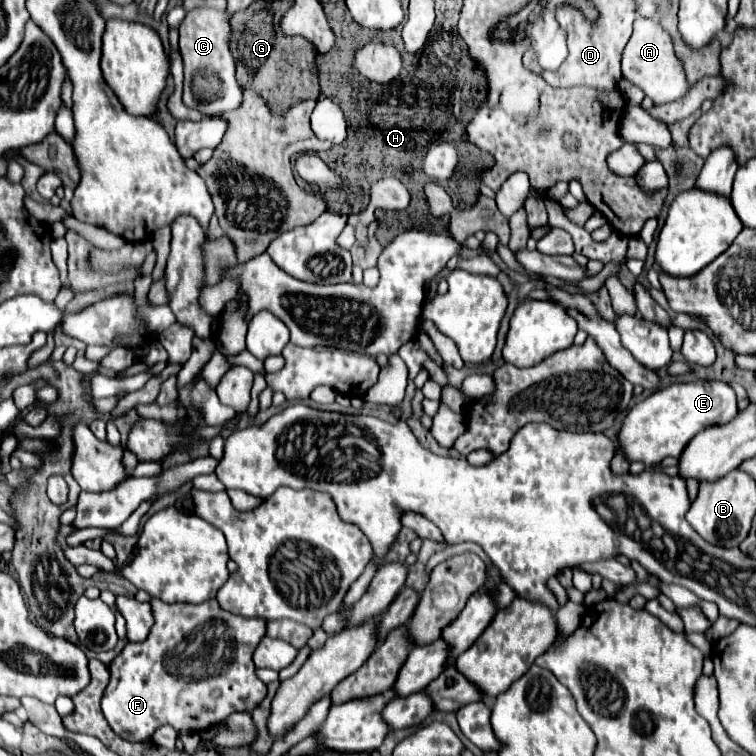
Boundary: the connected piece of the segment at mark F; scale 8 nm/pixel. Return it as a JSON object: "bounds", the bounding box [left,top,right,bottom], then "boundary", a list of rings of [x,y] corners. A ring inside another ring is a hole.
{"bounds":[102,597,268,741],"boundary":[[[152,597],[150,603],[156,623],[150,629],[148,639],[144,639],[142,643],[126,643],[126,647],[110,663],[110,685],[106,687],[102,697],[102,713],[116,735],[128,741],[142,741],[152,737],[154,729],[166,723],[174,725],[176,731],[204,731],[216,721],[226,719],[234,711],[252,711],[264,699],[266,685],[256,677],[252,653],[258,647],[260,639],[266,635],[268,621],[226,613],[216,599],[204,601],[202,605],[170,605]],[[216,665],[226,667],[216,675]],[[208,667],[212,667],[210,675],[206,673]]]}

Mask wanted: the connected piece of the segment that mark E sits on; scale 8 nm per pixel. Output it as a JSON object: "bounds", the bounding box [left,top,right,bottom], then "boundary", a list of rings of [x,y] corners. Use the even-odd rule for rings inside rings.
{"bounds":[616,381,738,467],"boundary":[[[692,381],[672,383],[654,391],[644,401],[636,403],[624,417],[622,429],[616,439],[616,451],[624,455],[628,463],[644,463],[646,467],[660,463],[664,457],[680,457],[686,443],[698,435],[700,429],[710,425],[730,423],[738,415],[736,393],[722,381]]]}

